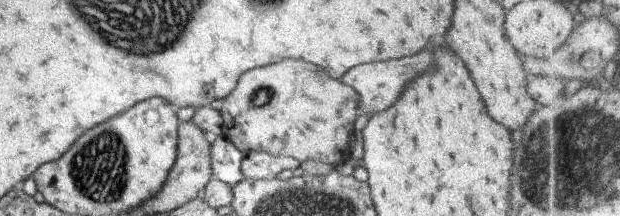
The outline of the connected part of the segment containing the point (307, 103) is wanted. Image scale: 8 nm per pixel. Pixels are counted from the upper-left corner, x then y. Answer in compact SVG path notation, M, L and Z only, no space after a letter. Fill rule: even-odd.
M290 59L252 69L239 79L219 113L223 118L222 135L240 152L267 152L273 157L292 157L300 162L317 160L330 165L350 159L355 122L360 115L359 96L352 87L330 79L316 65ZM266 89L272 91L270 99Z

